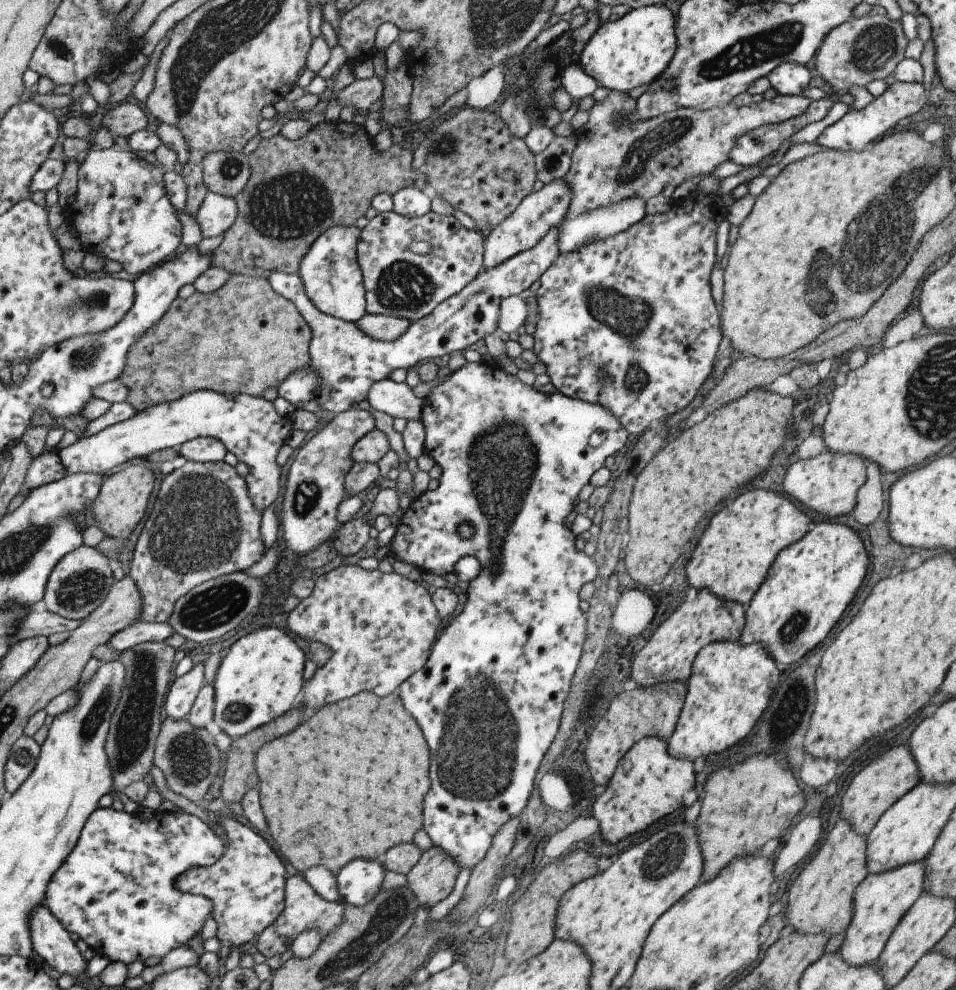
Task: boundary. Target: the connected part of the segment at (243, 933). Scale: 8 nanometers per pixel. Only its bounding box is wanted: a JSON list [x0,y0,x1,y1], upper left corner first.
[175,813,287,966]

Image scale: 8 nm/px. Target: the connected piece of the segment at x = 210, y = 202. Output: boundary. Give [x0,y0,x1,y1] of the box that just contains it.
[196,192,237,237]

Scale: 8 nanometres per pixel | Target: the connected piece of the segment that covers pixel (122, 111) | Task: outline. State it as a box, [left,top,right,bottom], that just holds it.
[100,100,146,138]

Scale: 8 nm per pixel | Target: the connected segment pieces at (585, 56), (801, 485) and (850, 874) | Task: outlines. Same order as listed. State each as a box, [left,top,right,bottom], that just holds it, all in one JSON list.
[[578,4,676,91],[782,452,866,518],[784,819,866,938]]

